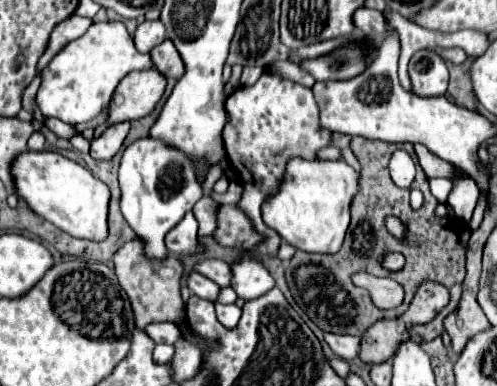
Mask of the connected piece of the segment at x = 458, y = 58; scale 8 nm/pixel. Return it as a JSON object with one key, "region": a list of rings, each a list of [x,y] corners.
{"region":[[[435,48],[435,52],[439,52],[445,60],[451,60],[453,64],[463,64],[467,60],[466,53],[463,53],[462,49],[451,48],[451,50],[441,50],[441,48]]]}

